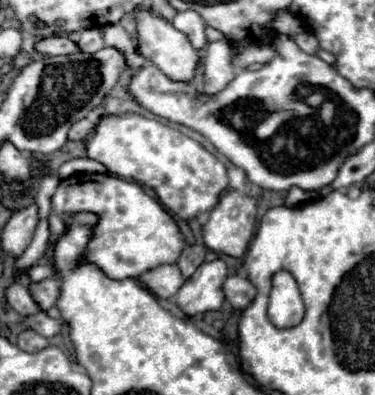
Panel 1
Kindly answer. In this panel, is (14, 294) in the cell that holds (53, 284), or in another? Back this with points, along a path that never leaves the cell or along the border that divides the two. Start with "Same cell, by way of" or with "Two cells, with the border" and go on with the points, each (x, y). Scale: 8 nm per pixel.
Two cells, with the border (27, 284), (29, 292), (32, 294), (34, 301), (36, 301), (36, 303), (40, 305), (40, 307), (43, 310)

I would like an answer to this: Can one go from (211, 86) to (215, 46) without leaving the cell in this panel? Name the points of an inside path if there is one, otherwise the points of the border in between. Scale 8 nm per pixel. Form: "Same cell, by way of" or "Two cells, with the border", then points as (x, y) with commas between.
Same cell, by way of (212, 67)

